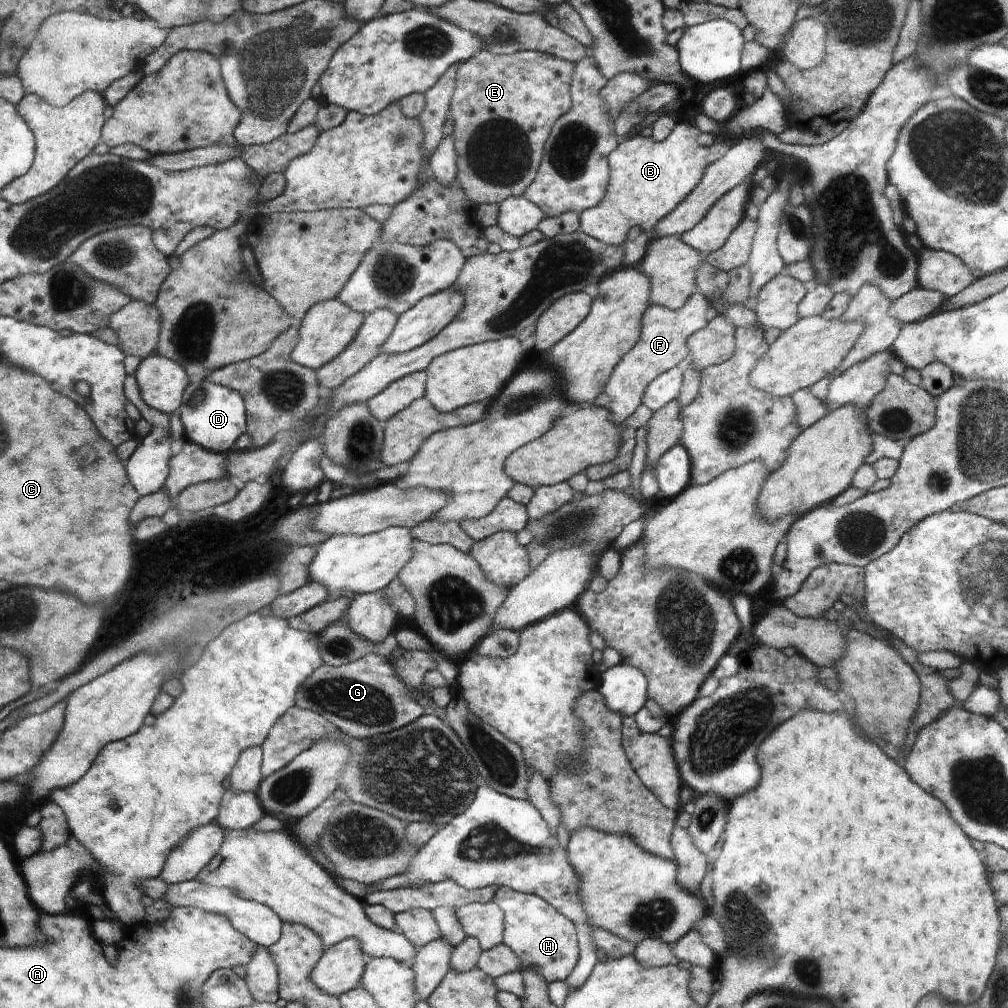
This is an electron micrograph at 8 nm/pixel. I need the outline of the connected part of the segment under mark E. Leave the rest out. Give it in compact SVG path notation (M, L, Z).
M486 49L460 63L458 66L455 94L451 98L452 120L457 152L456 180L464 189L470 202L494 203L519 197L536 178L542 148L548 140L552 125L572 107L570 94L574 80L575 64L540 51L518 51L511 55L496 55Z

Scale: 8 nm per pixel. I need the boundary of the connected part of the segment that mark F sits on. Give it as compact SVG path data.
M701 292L687 300L682 308L672 309L652 304L643 316L643 330L639 334L639 342L632 347L630 353L615 366L611 378L608 379L604 392L610 398L606 408L612 412L612 418L622 424L643 403L647 387L663 372L682 366L682 361L690 357L690 336L707 326L709 321L710 302Z

